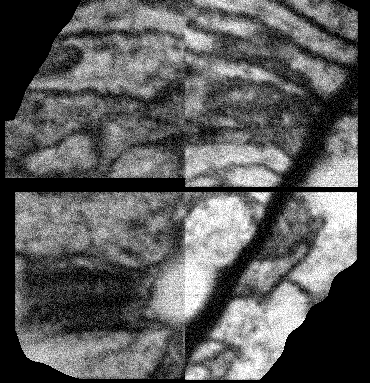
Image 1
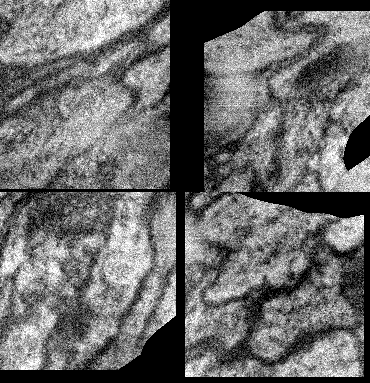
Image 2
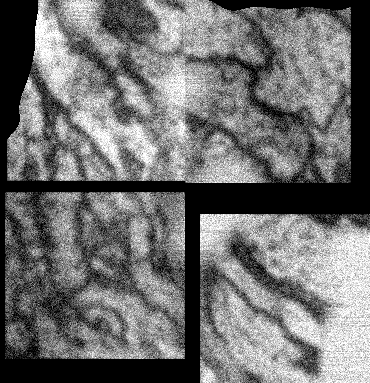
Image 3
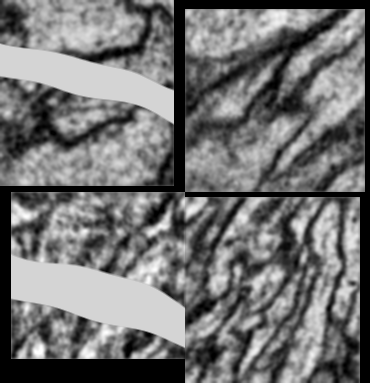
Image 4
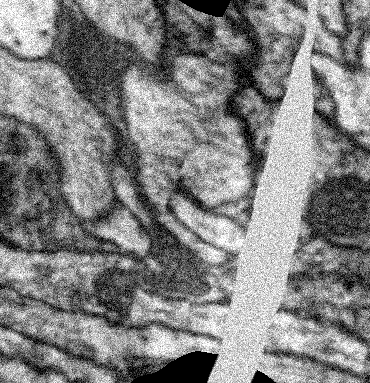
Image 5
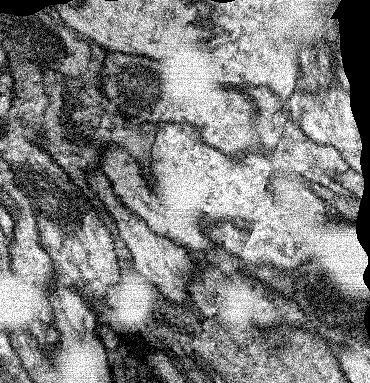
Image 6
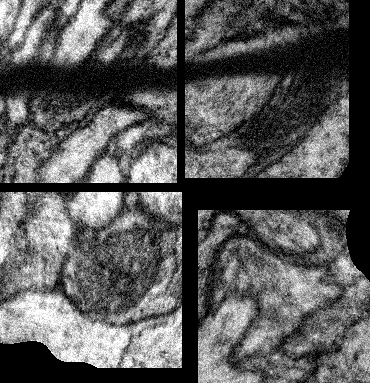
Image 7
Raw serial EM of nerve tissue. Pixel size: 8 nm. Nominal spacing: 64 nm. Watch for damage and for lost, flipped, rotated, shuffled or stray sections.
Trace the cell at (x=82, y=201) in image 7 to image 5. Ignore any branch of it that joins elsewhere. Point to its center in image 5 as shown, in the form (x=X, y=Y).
(x=219, y=232)

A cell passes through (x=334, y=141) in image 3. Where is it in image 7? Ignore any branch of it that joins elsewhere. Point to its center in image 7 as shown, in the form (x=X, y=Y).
(x=283, y=289)

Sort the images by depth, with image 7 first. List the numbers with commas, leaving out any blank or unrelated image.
7, 1, 5, 2, 6, 4, 3

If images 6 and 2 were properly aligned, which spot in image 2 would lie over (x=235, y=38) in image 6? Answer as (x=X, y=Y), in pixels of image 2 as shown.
(x=270, y=249)

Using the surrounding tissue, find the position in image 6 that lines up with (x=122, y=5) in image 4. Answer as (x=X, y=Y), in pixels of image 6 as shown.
(x=230, y=43)

